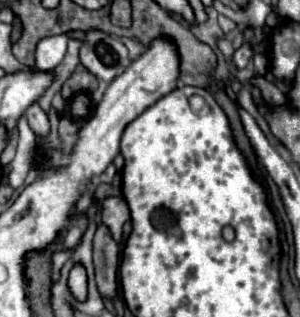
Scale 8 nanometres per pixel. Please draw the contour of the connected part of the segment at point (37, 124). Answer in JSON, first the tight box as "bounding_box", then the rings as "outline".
{"bounding_box":[26,102,50,134],"outline":[[[36,102],[28,106],[28,110],[26,110],[26,118],[28,118],[30,128],[32,128],[36,134],[48,134],[48,128],[50,128],[50,124],[48,124],[48,116],[46,116],[46,112],[44,112]]]}

